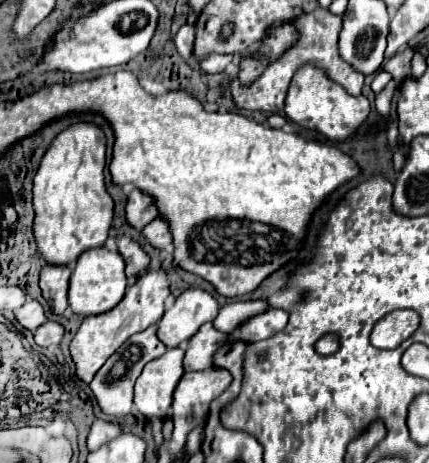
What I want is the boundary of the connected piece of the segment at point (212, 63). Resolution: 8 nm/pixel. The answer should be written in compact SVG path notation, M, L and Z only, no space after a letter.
M209 55L205 61L199 63L199 69L207 73L223 73L229 63L233 63L233 55Z

